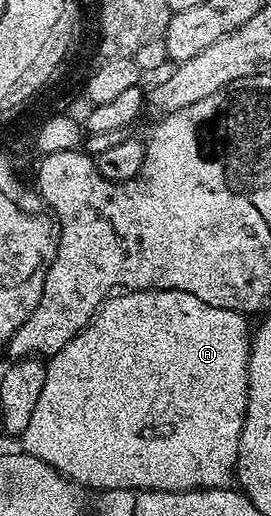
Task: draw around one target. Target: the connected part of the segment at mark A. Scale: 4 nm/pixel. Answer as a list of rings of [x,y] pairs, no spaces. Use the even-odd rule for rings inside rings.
[[[138,289],[110,296],[94,313],[87,328],[75,335],[67,347],[48,358],[43,392],[39,394],[39,403],[35,403],[35,412],[31,414],[31,423],[27,423],[27,431],[19,435],[20,448],[89,489],[158,489],[181,493],[185,489],[230,488],[237,476],[237,452],[249,390],[251,325],[249,329],[245,321],[248,320],[242,314],[223,307],[211,307],[211,303],[203,303],[203,299],[195,299],[195,295],[182,289]]]

